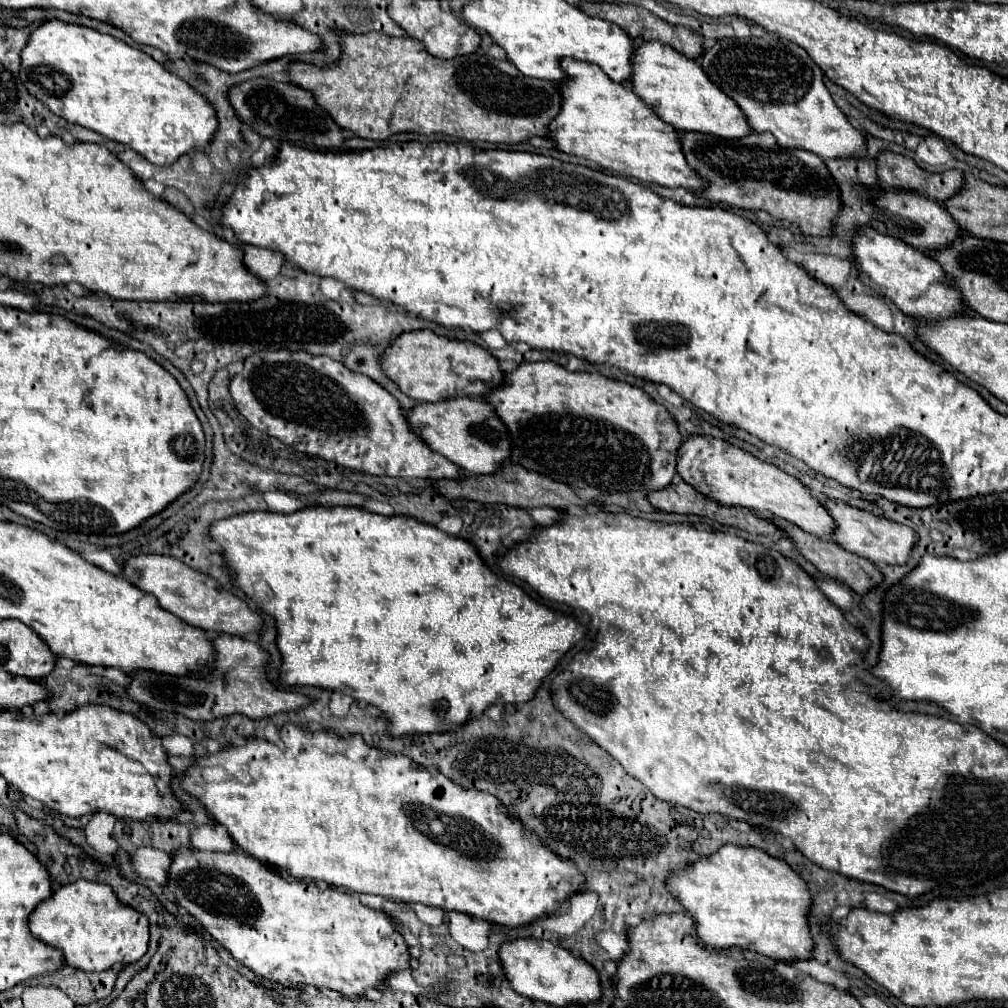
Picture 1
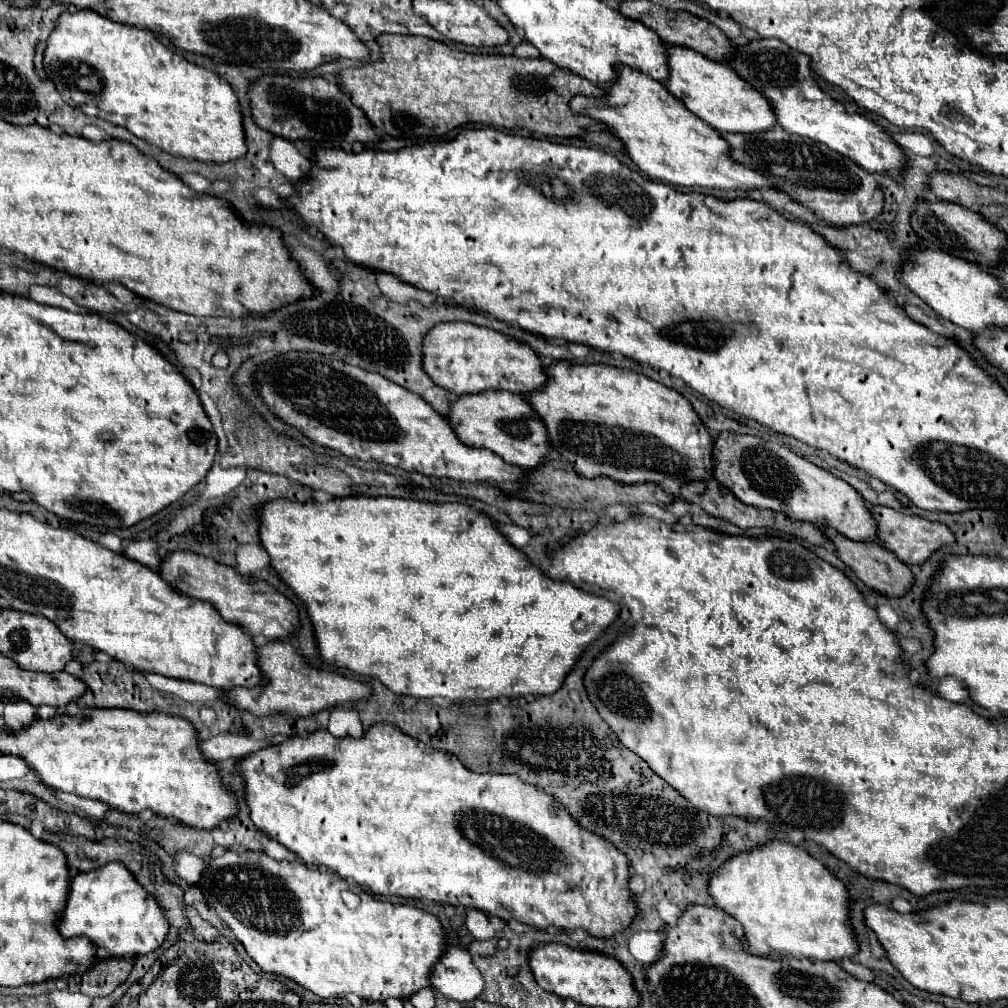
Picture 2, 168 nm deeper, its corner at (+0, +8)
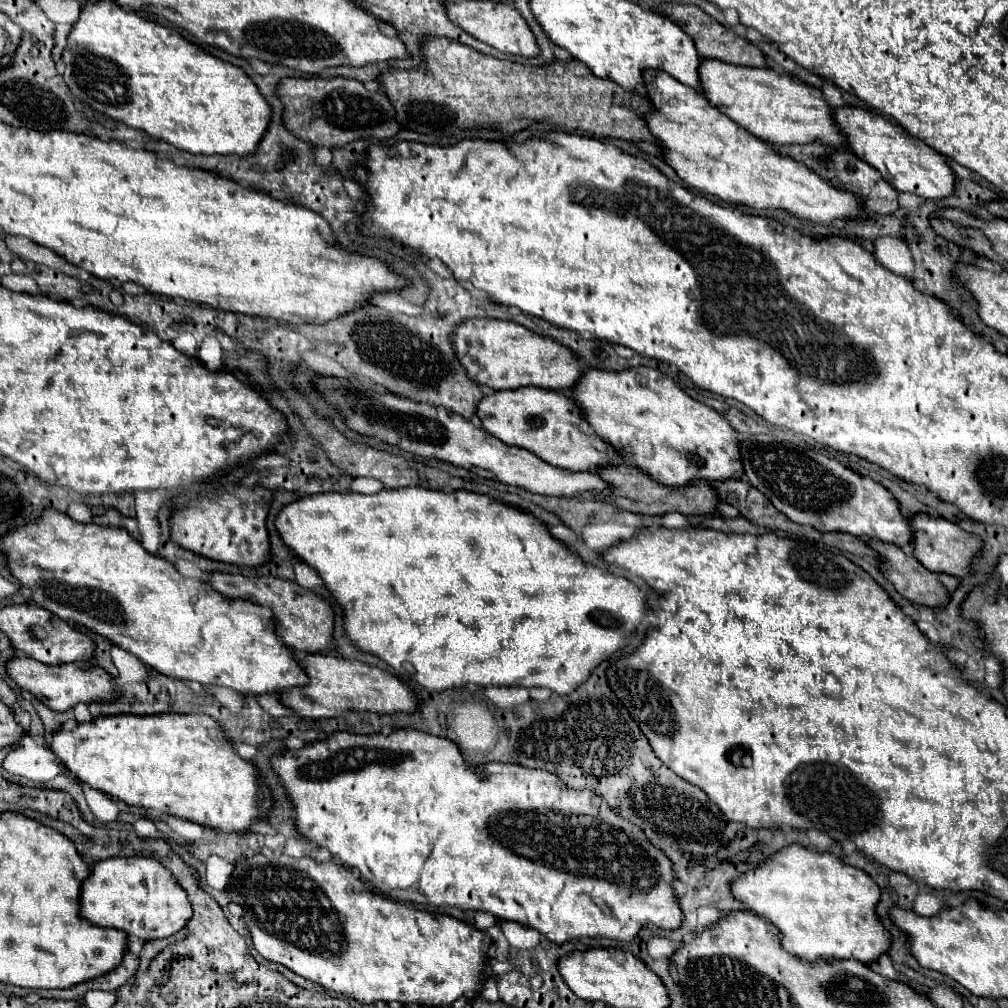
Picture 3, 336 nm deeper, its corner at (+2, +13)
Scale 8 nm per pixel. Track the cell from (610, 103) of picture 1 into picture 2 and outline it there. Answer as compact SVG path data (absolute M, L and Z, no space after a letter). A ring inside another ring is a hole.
M622 67L620 73L620 79L604 99L578 95L570 105L574 113L606 123L608 131L624 141L628 157L646 177L678 187L714 187L724 191L774 189L766 177L758 175L750 167L742 167L742 163L736 163L730 157L730 147L724 137L708 123L694 117L694 113L690 113L678 97L670 95L660 81L630 67Z

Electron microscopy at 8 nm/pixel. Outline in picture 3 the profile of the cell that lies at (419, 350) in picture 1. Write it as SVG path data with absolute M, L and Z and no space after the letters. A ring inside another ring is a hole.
M468 318L454 328L450 342L466 376L482 388L506 390L522 386L538 386L568 392L580 378L580 368L572 352L548 336L536 334L516 322Z

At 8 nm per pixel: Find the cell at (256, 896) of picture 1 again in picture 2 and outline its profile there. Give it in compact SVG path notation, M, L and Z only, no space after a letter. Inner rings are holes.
M226 851L222 857L206 859L206 879L198 887L206 893L208 905L234 931L262 971L290 977L318 997L328 999L356 993L372 1001L386 1001L388 997L410 999L422 987L430 987L432 967L446 949L446 931L438 917L410 905L380 901L364 891L360 893L360 907L352 911L340 897L344 883L332 871L310 869L304 863L276 861L258 851L254 851L254 857L252 853L238 855Z

